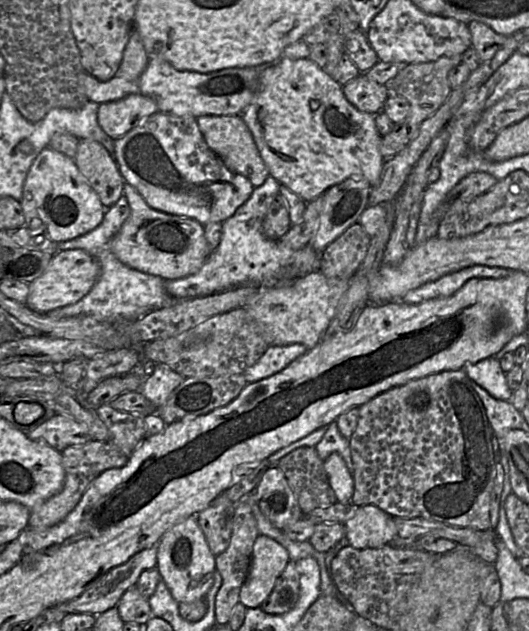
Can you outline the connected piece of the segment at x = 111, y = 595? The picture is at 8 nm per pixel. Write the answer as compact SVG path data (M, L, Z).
M158 544L133 555L126 563L117 566L97 579L78 597L57 605L66 614L86 612L100 615L115 607L124 593L136 586L142 572L157 567Z

